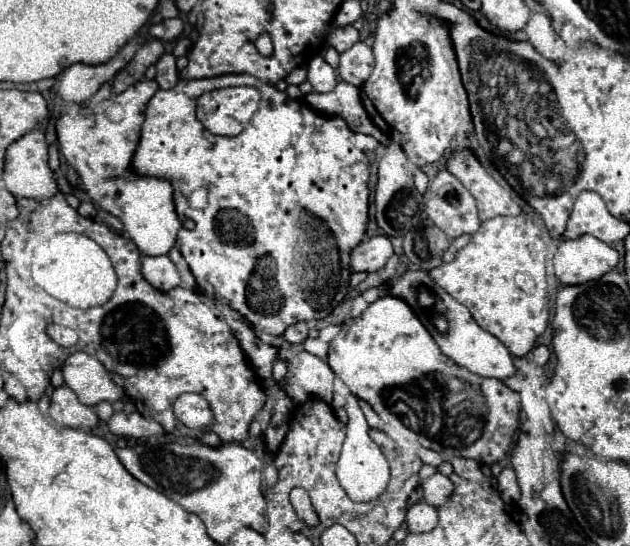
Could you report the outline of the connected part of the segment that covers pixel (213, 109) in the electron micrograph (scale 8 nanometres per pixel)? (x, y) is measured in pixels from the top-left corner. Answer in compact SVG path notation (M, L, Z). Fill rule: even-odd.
M234 86L214 90L198 100L198 118L210 134L216 136L238 136L250 126L250 118L258 112L258 90L250 86Z

